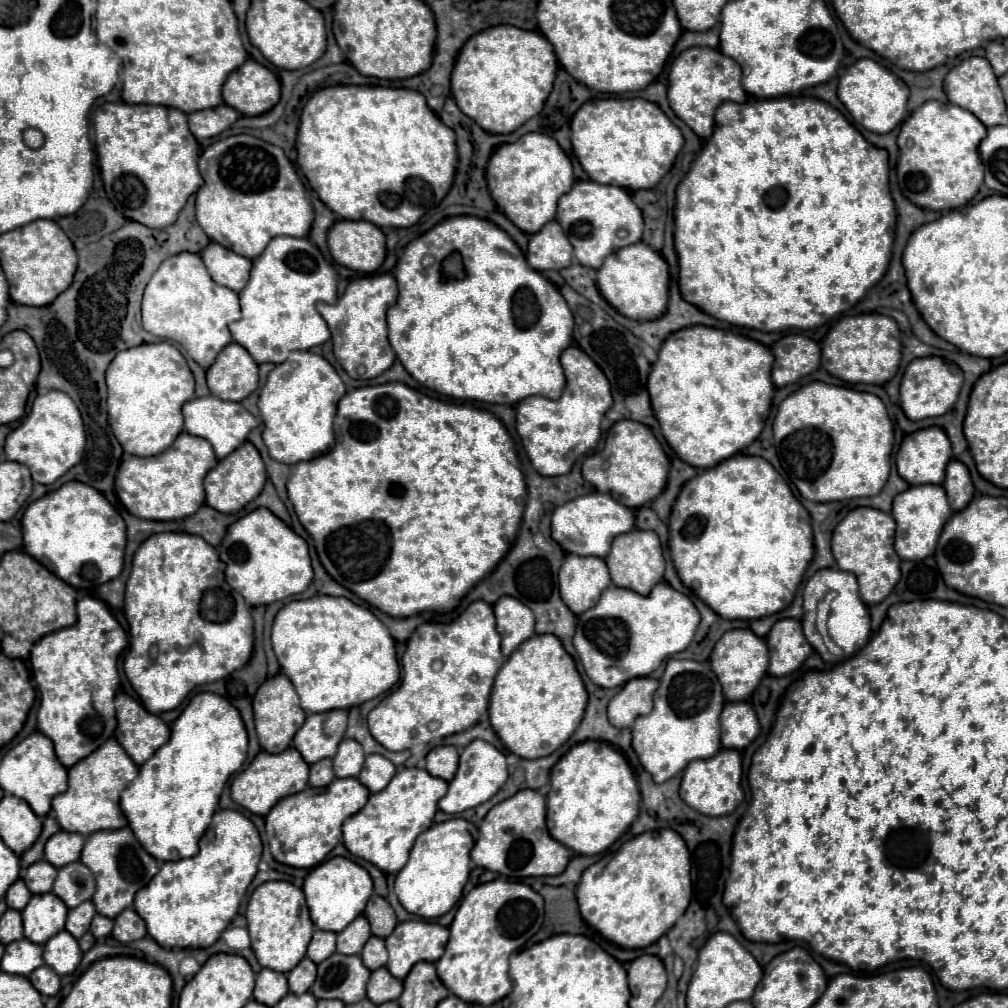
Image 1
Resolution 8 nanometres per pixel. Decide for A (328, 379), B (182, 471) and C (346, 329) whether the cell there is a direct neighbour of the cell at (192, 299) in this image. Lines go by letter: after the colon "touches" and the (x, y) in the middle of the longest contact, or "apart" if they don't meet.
A: apart
B: apart
C: apart

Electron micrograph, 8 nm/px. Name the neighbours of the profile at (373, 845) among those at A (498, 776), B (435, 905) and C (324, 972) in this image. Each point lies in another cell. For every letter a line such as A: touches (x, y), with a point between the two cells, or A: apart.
A: touches (442, 796)
B: touches (413, 846)
C: apart

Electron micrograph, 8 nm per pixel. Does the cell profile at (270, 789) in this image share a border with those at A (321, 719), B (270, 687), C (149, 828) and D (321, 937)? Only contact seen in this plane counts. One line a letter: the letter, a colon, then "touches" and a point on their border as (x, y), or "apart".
A: touches (300, 754)
B: touches (276, 752)
C: touches (235, 774)
D: apart

